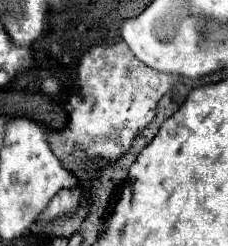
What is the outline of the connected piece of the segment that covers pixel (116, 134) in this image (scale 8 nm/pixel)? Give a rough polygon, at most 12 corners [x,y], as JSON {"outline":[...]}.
{"outline":[[125,41],[83,55],[79,95],[49,143],[89,189],[83,155],[115,161],[175,75]]}

